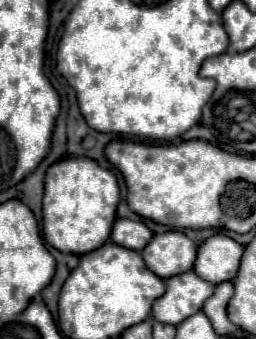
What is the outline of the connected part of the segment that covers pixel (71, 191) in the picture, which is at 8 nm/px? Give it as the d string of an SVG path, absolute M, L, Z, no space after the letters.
M64 157L52 163L44 177L44 207L42 231L44 239L62 253L84 255L110 239L110 229L116 219L120 189L112 171L102 169L88 157Z

